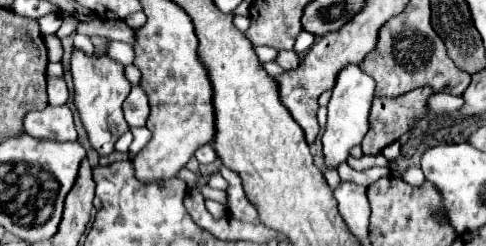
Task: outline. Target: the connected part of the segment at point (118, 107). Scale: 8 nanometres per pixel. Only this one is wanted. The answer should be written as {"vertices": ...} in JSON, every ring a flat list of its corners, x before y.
{"vertices":[[74,49,72,53,72,77,74,77,74,103,78,107,80,119,88,133,88,141,98,155,110,155,114,143,130,127,122,113,122,103,130,93,130,81,124,77,124,65,112,61,108,55,88,57]]}

